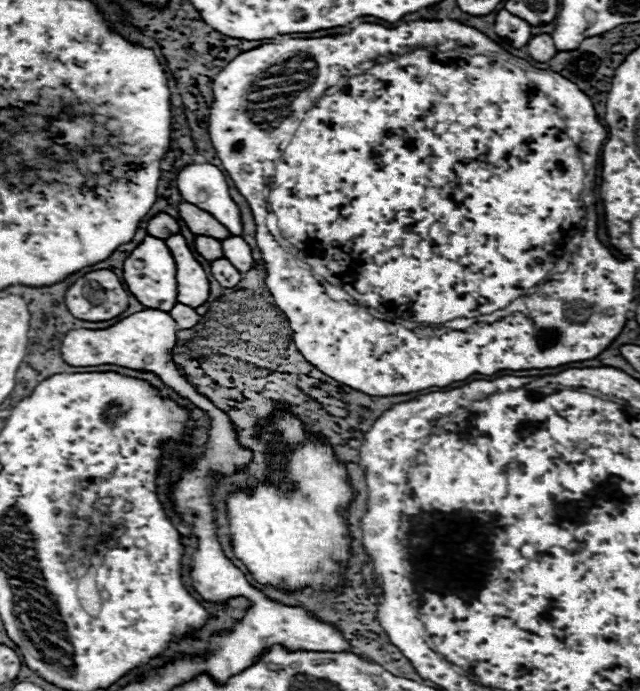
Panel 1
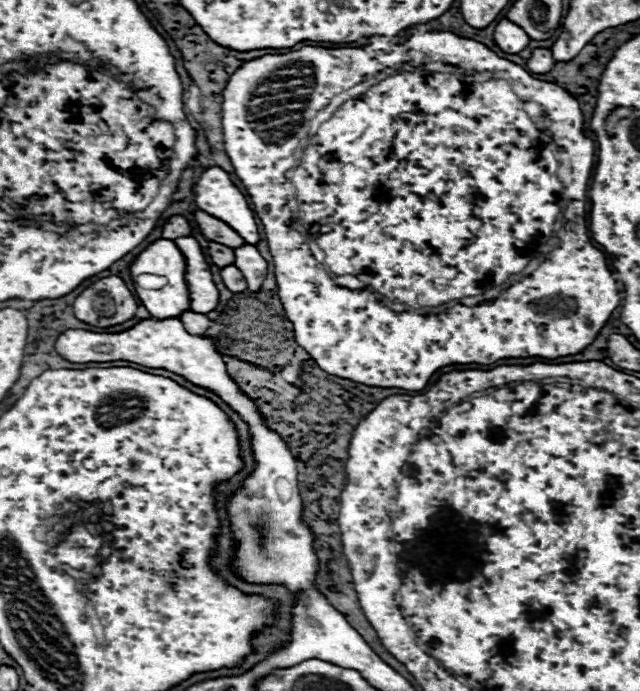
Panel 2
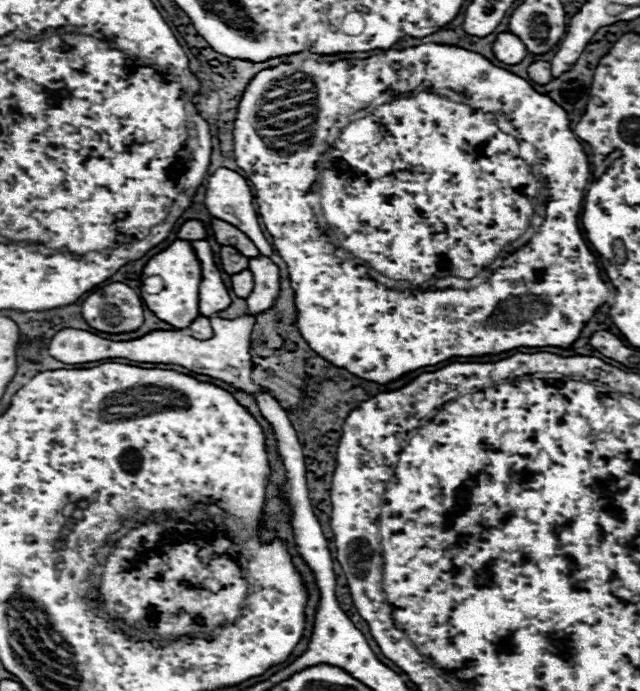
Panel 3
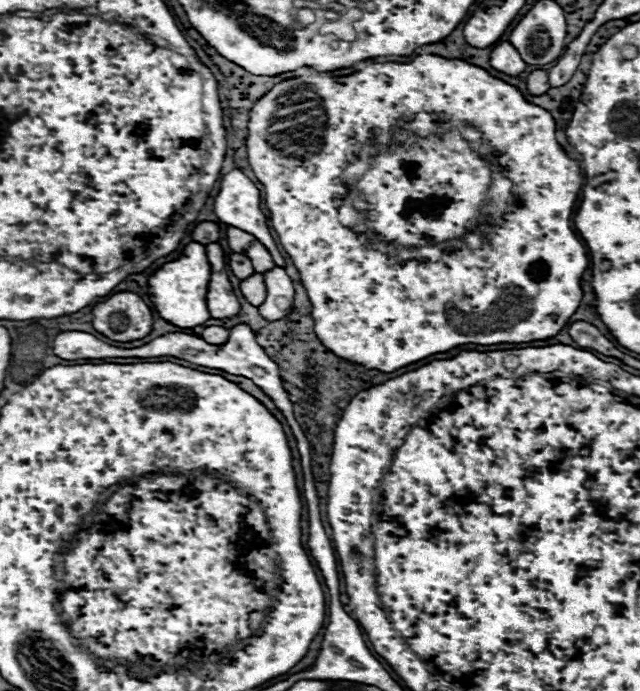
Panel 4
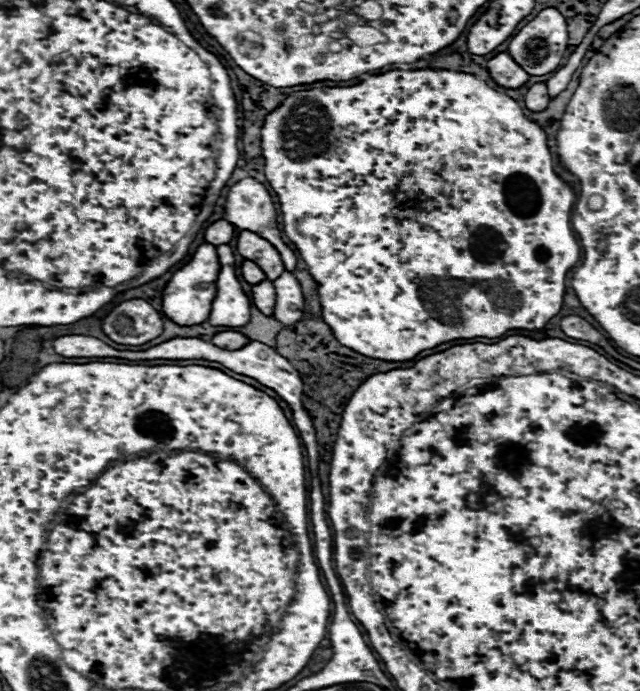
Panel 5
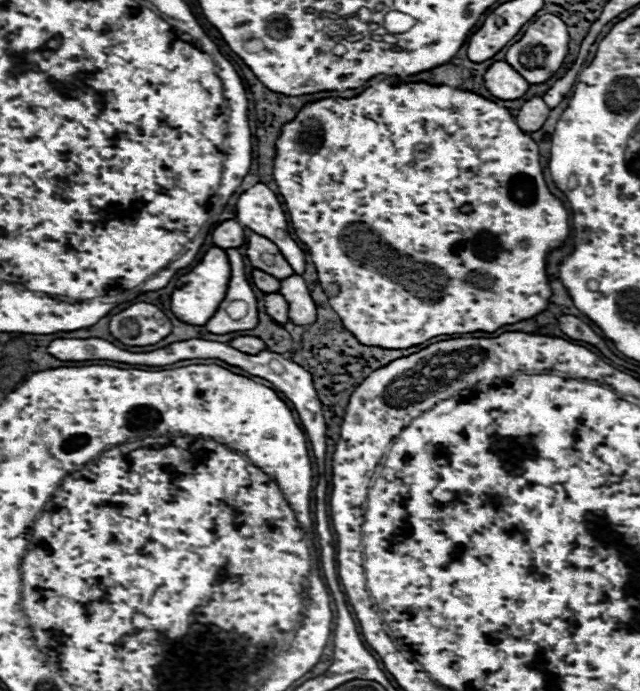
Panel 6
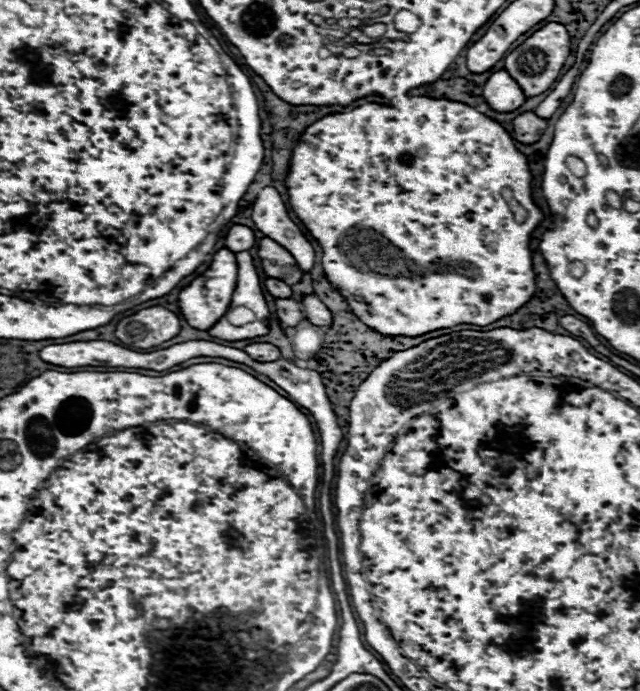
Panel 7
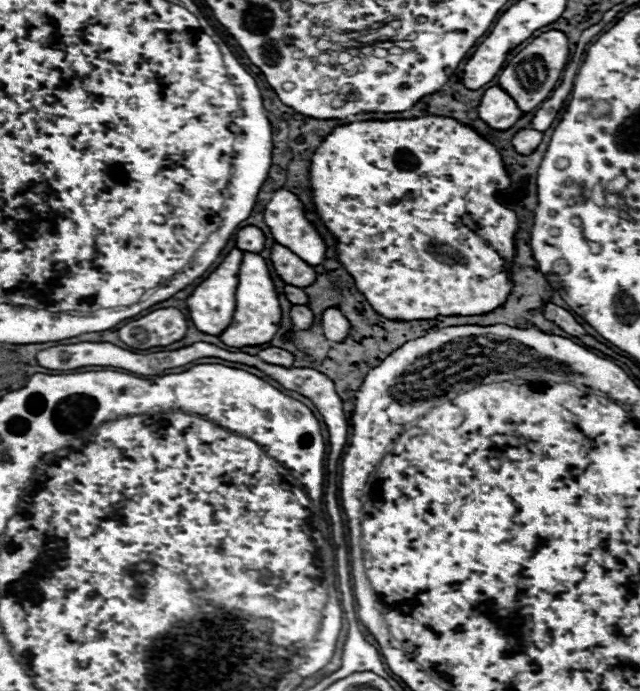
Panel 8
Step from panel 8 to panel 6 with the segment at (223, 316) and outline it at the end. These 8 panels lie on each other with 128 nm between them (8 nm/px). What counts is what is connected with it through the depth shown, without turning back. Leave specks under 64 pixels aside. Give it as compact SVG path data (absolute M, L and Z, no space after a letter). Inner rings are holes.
M214 246L206 252L202 262L192 272L188 272L176 280L176 290L170 298L172 314L186 324L204 326L214 316L220 302L224 300L226 290L228 290L228 282L230 282L230 262L226 258L226 250Z

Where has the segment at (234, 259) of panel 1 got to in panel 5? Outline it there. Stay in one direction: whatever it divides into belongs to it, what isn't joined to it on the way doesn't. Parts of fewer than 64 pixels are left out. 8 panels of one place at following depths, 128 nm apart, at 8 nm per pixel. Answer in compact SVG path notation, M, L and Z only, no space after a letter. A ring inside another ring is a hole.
M282 272L280 278L274 280L274 288L276 288L274 318L284 326L302 320L304 294L298 278L292 272Z

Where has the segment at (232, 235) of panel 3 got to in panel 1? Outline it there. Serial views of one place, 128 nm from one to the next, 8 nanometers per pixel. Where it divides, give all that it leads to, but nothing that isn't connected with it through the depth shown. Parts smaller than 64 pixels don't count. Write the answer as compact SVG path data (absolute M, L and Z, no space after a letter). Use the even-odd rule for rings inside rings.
M182 202L178 206L180 210L180 218L186 222L186 226L194 232L194 234L202 234L202 236L210 236L216 240L224 240L230 236L230 232L226 230L226 226L222 226L214 216L210 216L208 212L196 208L194 204Z

